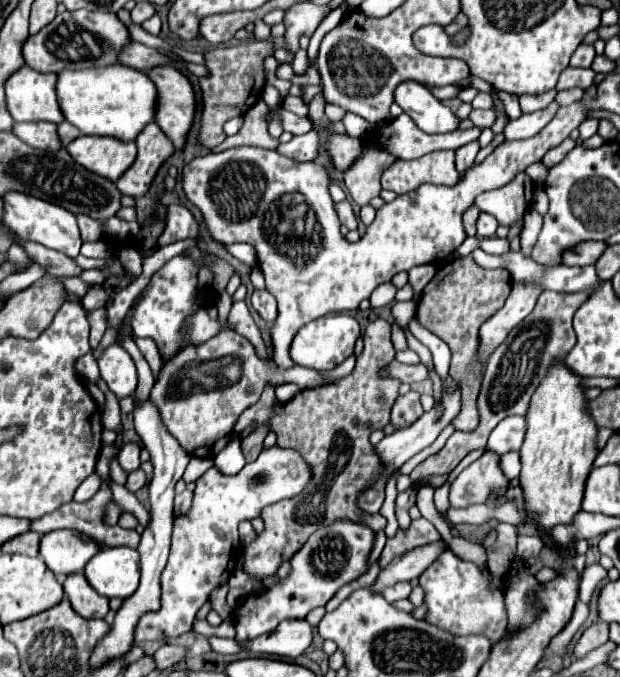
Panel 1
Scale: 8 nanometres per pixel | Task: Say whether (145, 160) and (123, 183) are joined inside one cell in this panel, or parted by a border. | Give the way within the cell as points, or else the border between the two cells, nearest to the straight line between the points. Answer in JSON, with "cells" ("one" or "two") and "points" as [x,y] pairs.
{"cells":"one","points":[[137,176]]}

